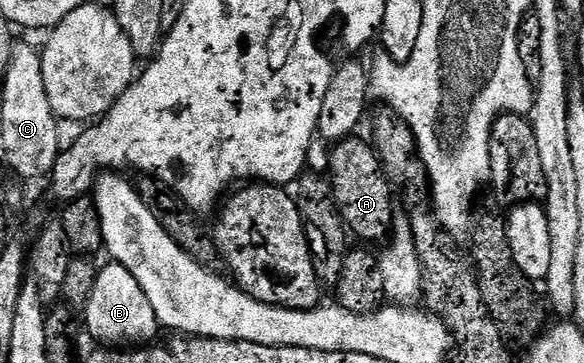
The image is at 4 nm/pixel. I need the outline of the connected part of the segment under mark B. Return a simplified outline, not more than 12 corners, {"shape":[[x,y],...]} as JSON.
{"shape":[[99,271],[87,331],[103,345],[147,345],[161,331],[137,277]]}

